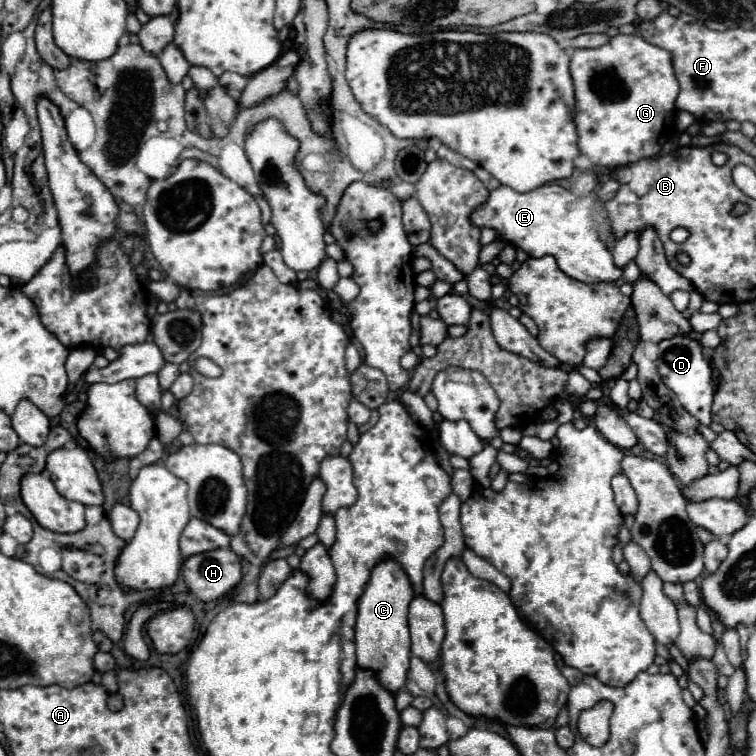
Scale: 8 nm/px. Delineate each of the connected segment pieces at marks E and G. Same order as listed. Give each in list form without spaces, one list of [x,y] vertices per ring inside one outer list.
[[[573,174],[570,178],[564,180],[558,180],[544,184],[532,192],[526,192],[526,194],[520,194],[508,186],[500,186],[496,190],[490,192],[490,198],[484,206],[480,206],[478,210],[474,210],[472,214],[472,224],[476,226],[484,226],[484,228],[494,228],[498,230],[498,234],[516,244],[518,248],[522,248],[524,252],[528,252],[530,256],[534,258],[540,258],[540,256],[554,256],[560,270],[564,274],[568,274],[570,278],[574,280],[580,280],[580,282],[586,282],[586,284],[596,284],[596,282],[616,282],[622,278],[622,268],[618,268],[614,262],[612,262],[612,252],[608,250],[608,246],[600,240],[596,228],[594,228],[594,213],[596,211],[603,211],[602,207],[598,207],[598,203],[590,202],[586,198],[586,192],[582,192],[578,188],[578,178]]]
[[[616,34],[604,46],[574,50],[570,72],[576,88],[578,146],[596,166],[626,166],[656,156],[680,92],[670,52],[634,34]]]

